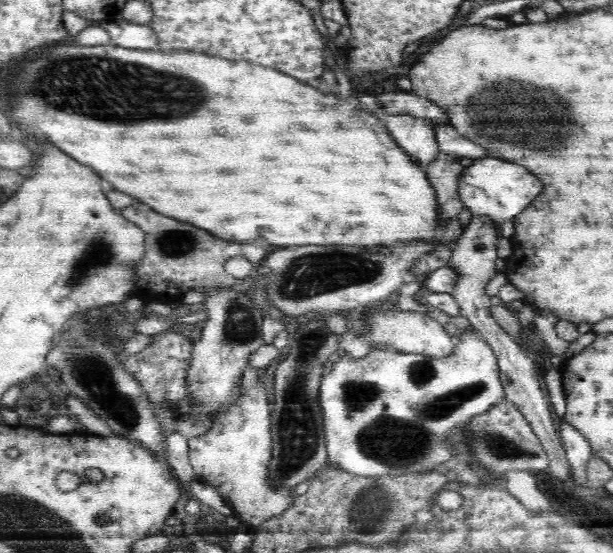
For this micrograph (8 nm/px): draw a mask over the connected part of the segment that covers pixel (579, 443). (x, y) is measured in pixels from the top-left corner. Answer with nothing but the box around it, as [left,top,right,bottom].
[559,418,594,487]

